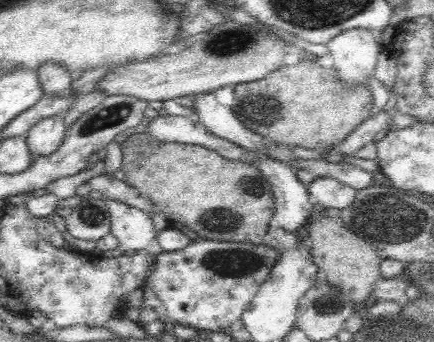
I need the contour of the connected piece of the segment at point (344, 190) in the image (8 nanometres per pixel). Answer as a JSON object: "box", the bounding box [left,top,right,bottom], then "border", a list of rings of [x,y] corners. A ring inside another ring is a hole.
{"box":[307,177,356,209],"border":[[[319,177],[307,186],[318,209],[339,209],[350,207],[355,200],[356,190],[332,177]]]}

